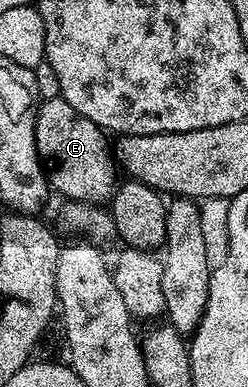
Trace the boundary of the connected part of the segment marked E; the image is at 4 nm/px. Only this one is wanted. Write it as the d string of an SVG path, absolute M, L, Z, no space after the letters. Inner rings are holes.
M61 97L43 99L36 113L36 149L51 188L62 194L63 200L75 199L85 203L105 204L114 194L116 160L108 142L107 132L96 126L84 113L76 113Z

